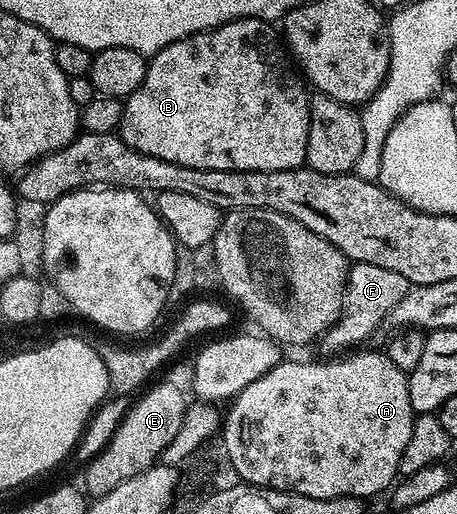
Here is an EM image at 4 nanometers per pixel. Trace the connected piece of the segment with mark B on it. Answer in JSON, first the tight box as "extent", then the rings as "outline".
{"extent":[118,18,309,170],"outline":[[[239,18],[233,22],[216,26],[213,30],[203,30],[200,34],[191,34],[188,38],[171,42],[169,46],[162,48],[157,54],[151,55],[148,71],[142,80],[142,84],[124,102],[124,115],[120,121],[118,136],[127,146],[137,150],[139,154],[158,156],[158,160],[170,160],[174,164],[182,164],[199,170],[205,170],[206,168],[222,168],[223,170],[299,170],[306,163],[309,101],[309,87],[306,85],[305,79],[298,73],[277,27],[273,23],[263,22],[261,18]]]}

